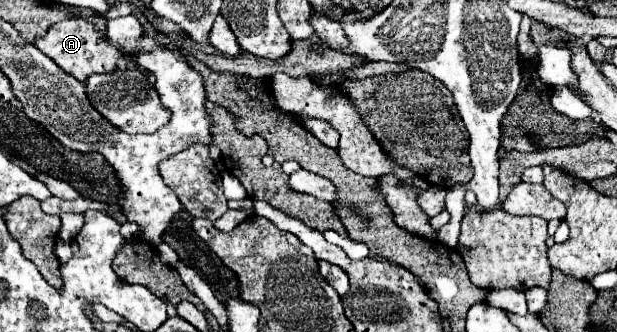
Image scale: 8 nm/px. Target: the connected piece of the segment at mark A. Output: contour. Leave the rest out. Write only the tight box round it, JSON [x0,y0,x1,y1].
[34,19,124,81]

